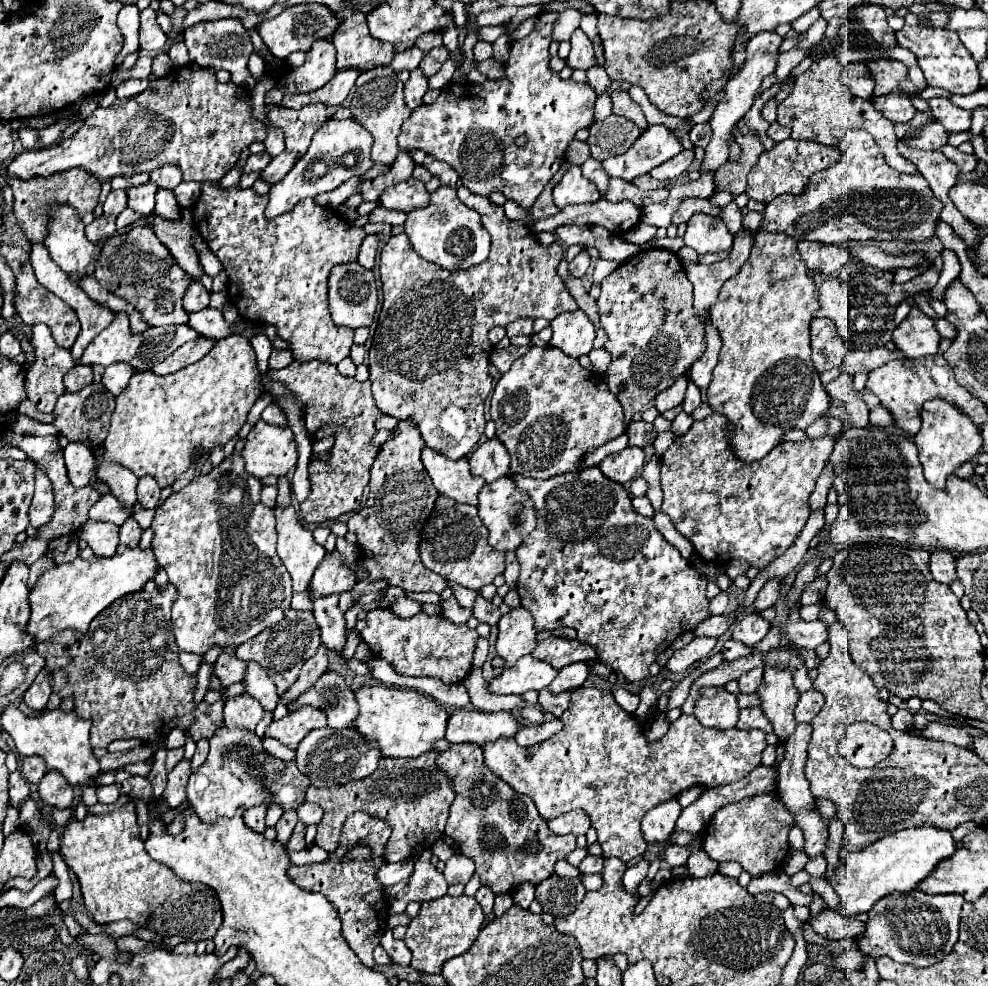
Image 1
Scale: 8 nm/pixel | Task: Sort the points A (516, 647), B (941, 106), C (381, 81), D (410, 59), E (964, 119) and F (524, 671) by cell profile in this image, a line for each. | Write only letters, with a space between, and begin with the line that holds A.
A
B E
C
D
F

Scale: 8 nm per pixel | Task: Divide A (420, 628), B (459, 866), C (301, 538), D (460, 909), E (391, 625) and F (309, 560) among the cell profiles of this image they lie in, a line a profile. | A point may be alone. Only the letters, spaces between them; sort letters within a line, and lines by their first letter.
A E
B
C F
D

